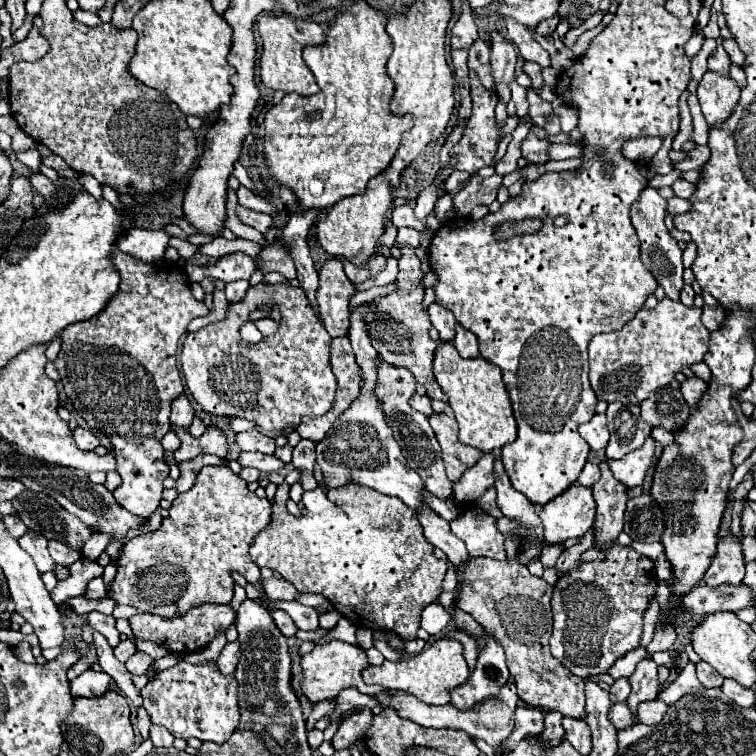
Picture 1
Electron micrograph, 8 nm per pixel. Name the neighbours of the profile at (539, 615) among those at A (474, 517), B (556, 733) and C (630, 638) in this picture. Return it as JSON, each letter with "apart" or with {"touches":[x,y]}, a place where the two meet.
{"A":{"touches":[488,558]},"B":{"touches":[557,711]},"C":{"touches":[549,642]}}

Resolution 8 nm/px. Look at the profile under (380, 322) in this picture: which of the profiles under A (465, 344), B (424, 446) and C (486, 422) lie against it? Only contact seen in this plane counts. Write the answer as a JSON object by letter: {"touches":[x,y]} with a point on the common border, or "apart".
{"A":"apart","B":{"touches":[398,366]},"C":{"touches":[434,373]}}

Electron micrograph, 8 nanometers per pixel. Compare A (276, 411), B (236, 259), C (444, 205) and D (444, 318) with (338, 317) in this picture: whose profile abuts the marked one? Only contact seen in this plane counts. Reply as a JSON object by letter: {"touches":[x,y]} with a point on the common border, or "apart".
{"A":{"touches":[325,329]},"B":"apart","C":"apart","D":"apart"}

